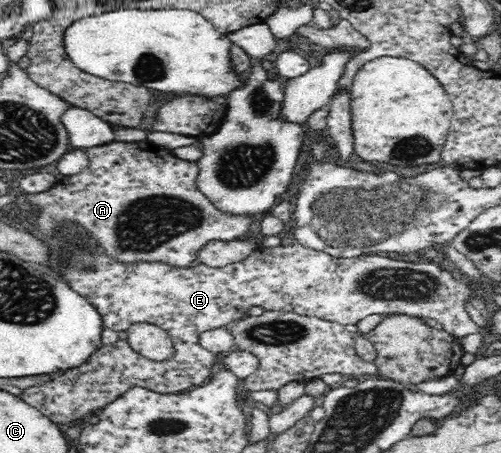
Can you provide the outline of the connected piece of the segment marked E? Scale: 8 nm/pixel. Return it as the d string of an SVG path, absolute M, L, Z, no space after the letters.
M82 231L78 233L78 237L76 235L66 237L72 241L70 243L72 247L64 251L60 257L60 265L58 265L60 277L66 281L70 289L88 298L100 310L104 327L118 332L126 331L135 323L153 323L169 333L174 345L174 355L164 360L147 359L132 350L127 340L118 339L116 343L100 347L90 357L90 363L82 365L80 369L70 369L42 385L28 387L17 395L24 403L46 414L46 417L49 417L57 426L86 421L92 413L96 413L98 409L106 409L106 405L110 405L112 401L116 401L118 397L134 387L141 387L160 395L166 395L166 393L174 395L202 386L212 377L220 356L205 349L198 342L200 333L240 321L248 316L248 311L252 307L262 307L265 311L286 311L319 317L345 326L357 324L367 315L374 315L374 313L382 313L384 316L393 313L414 314L418 317L436 319L442 325L442 329L459 339L470 333L481 331L464 307L466 298L479 297L475 295L476 290L468 281L455 280L451 272L441 269L432 262L410 262L380 257L377 254L338 258L322 251L308 249L295 241L294 245L286 245L286 247L257 248L244 261L217 268L198 261L190 266L176 266L162 261L124 262L107 253L102 253L96 245L92 245L89 233L86 233L84 237L84 231Z

